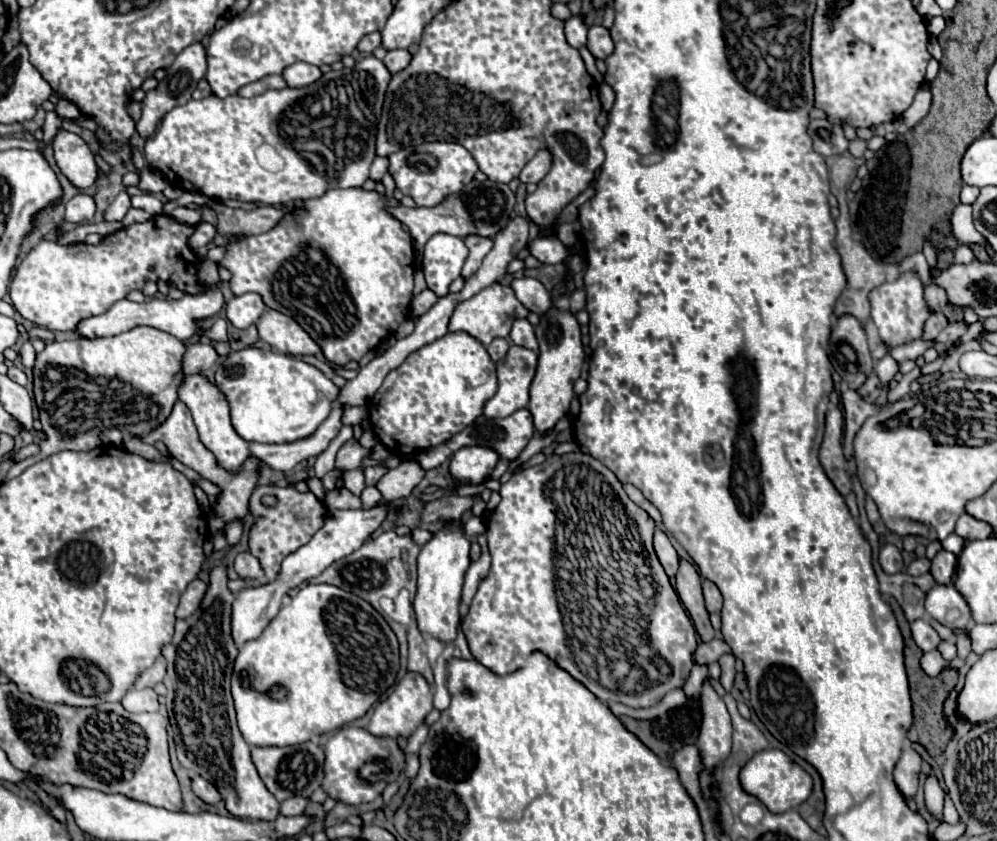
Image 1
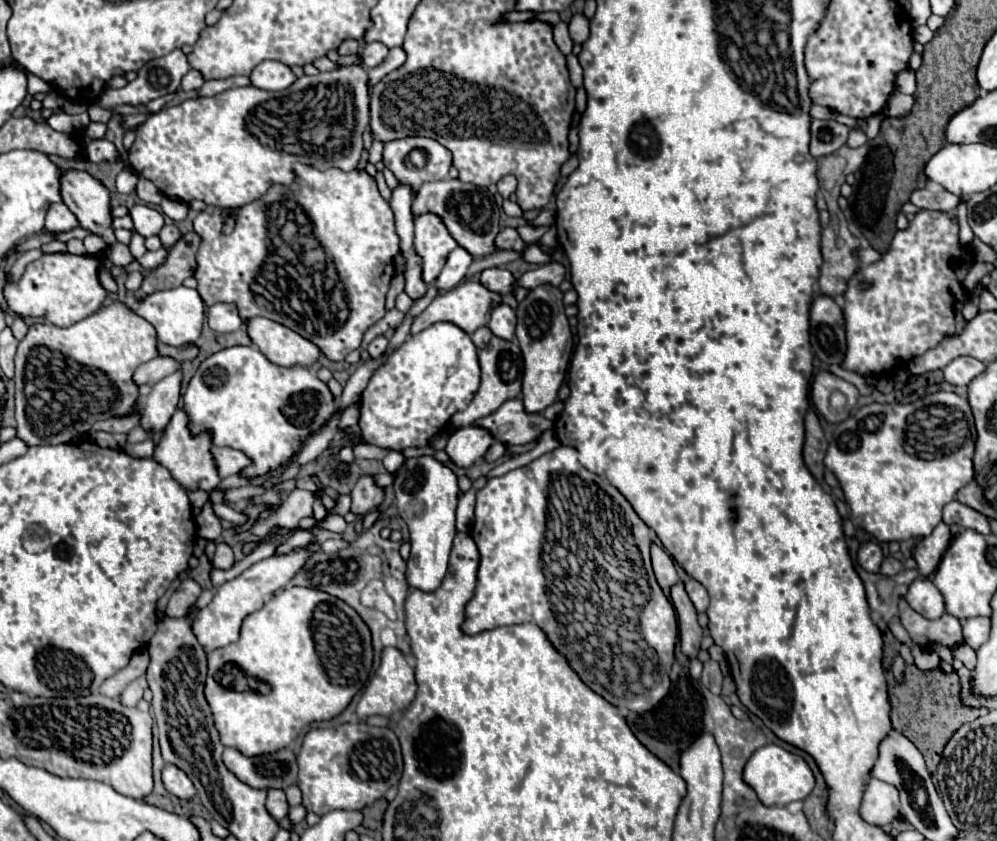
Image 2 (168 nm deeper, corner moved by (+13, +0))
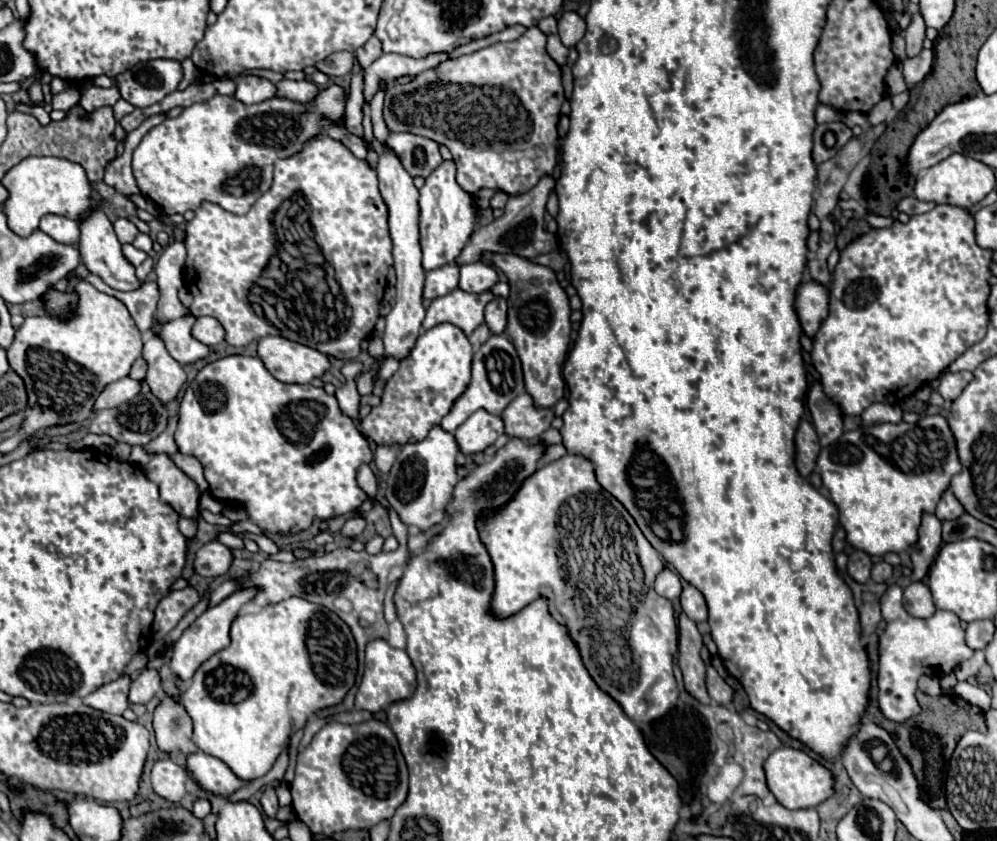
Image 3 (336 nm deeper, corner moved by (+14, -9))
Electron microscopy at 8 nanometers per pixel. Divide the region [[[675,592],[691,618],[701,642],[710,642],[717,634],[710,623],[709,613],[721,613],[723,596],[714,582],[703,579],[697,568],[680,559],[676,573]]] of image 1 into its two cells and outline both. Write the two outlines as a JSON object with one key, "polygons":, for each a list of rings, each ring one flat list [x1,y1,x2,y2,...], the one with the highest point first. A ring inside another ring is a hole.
{"polygons":[[[680,559,675,578,675,592,678,593,680,602,694,624,699,641,704,643,712,641,717,634,712,628,709,613,705,608,701,574,686,559]],[[701,579,702,591,705,598,705,608,708,613,721,613,723,607,723,596,714,582]]]}

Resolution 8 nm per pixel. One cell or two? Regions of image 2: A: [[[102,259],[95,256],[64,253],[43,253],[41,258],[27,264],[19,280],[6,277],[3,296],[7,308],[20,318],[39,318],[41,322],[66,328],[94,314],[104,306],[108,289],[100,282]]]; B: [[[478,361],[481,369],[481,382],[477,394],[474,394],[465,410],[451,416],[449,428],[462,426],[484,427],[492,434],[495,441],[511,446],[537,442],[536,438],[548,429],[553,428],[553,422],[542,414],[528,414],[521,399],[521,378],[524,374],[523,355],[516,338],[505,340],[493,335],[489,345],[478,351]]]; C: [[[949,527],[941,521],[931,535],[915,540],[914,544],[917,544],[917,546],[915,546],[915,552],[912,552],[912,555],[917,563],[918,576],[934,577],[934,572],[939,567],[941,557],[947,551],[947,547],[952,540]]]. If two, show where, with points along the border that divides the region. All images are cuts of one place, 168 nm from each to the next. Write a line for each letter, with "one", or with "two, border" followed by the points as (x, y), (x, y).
A: one
B: two, border (520, 397), (507, 399), (496, 410), (475, 420), (472, 424)
C: one

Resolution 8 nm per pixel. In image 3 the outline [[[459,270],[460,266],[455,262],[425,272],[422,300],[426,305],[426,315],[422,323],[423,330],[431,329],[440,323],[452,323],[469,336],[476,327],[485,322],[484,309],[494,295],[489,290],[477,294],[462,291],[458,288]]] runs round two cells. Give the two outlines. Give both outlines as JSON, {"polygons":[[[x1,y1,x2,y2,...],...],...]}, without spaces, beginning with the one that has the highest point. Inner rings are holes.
{"polygons":[[[455,263,438,267,425,272,422,300,428,305,431,299,447,295,450,291,458,288,460,266]],[[456,288,447,295,431,299,426,305,423,330,431,329,440,323,452,323,469,336,476,327,485,322,484,309,493,297,489,290,476,294]]]}

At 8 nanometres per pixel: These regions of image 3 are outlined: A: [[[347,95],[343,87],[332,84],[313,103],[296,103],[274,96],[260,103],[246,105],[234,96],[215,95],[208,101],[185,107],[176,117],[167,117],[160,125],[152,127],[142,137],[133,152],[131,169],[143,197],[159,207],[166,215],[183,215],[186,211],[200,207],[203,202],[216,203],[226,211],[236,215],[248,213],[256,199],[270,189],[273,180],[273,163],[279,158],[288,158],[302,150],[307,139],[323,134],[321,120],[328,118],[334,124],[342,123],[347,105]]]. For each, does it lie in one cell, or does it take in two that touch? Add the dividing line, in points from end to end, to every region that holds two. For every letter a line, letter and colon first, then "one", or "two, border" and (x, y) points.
A: one

